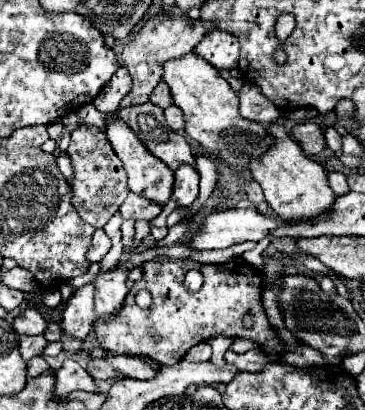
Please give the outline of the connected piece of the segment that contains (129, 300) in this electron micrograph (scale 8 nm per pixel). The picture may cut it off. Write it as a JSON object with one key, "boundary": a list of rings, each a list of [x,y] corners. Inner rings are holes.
{"boundary":[[[157,256],[155,260],[143,262],[143,278],[133,284],[129,290],[123,310],[113,318],[99,318],[95,322],[95,336],[99,344],[109,354],[131,354],[131,356],[149,356],[161,366],[177,364],[189,348],[197,342],[209,340],[213,336],[229,336],[229,338],[247,338],[255,340],[261,350],[267,354],[283,354],[285,342],[269,324],[269,318],[261,306],[263,294],[263,278],[261,274],[253,274],[253,268],[243,264],[241,258],[233,258],[229,264],[199,264],[195,260],[171,260],[167,256]],[[187,270],[199,270],[203,274],[203,286],[197,292],[185,288],[183,278]],[[137,290],[149,290],[153,302],[147,310],[141,310],[135,304]],[[253,310],[253,328],[243,328],[241,316]]]}

